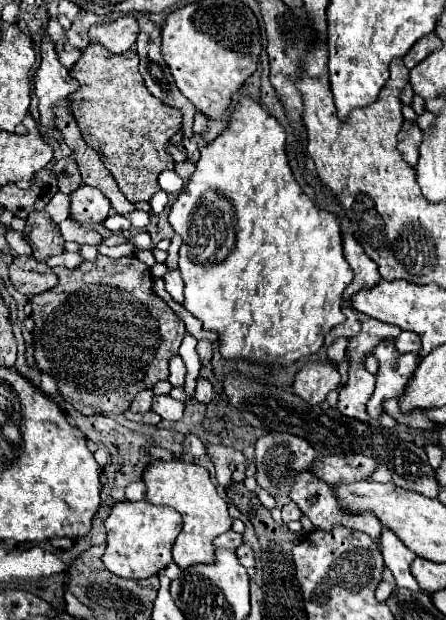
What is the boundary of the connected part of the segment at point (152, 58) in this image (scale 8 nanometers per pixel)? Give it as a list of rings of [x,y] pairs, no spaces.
[[[138,17],[138,23],[140,23],[140,33],[136,39],[136,51],[140,55],[140,75],[144,77],[144,83],[154,97],[158,97],[166,105],[172,105],[182,111],[184,137],[190,137],[196,107],[180,93],[180,89],[172,81],[172,75],[170,75],[166,61],[162,59],[160,25],[156,25],[144,17]]]

